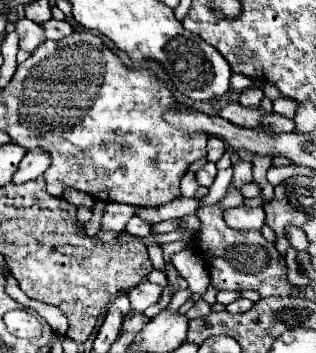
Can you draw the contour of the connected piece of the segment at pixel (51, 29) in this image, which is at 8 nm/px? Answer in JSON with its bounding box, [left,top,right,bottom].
[43,19,75,41]

